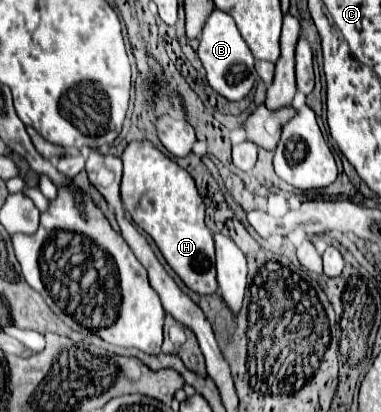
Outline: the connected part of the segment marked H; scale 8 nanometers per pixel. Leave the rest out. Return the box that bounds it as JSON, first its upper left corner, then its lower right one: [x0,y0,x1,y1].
[121,140,217,294]

